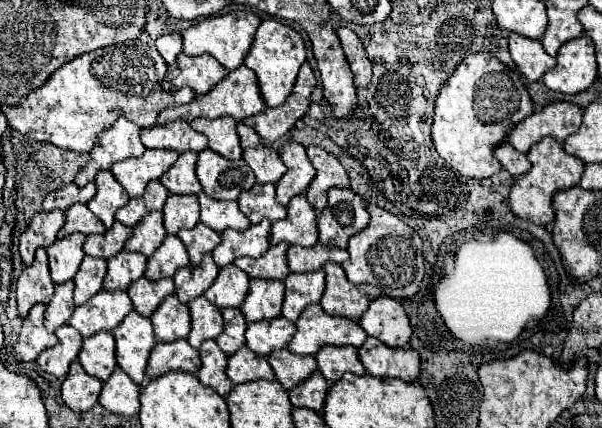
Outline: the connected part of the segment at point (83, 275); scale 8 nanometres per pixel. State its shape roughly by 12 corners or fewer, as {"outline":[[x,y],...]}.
{"outline":[[84,256],[74,302],[84,304],[102,290],[106,260]]}

